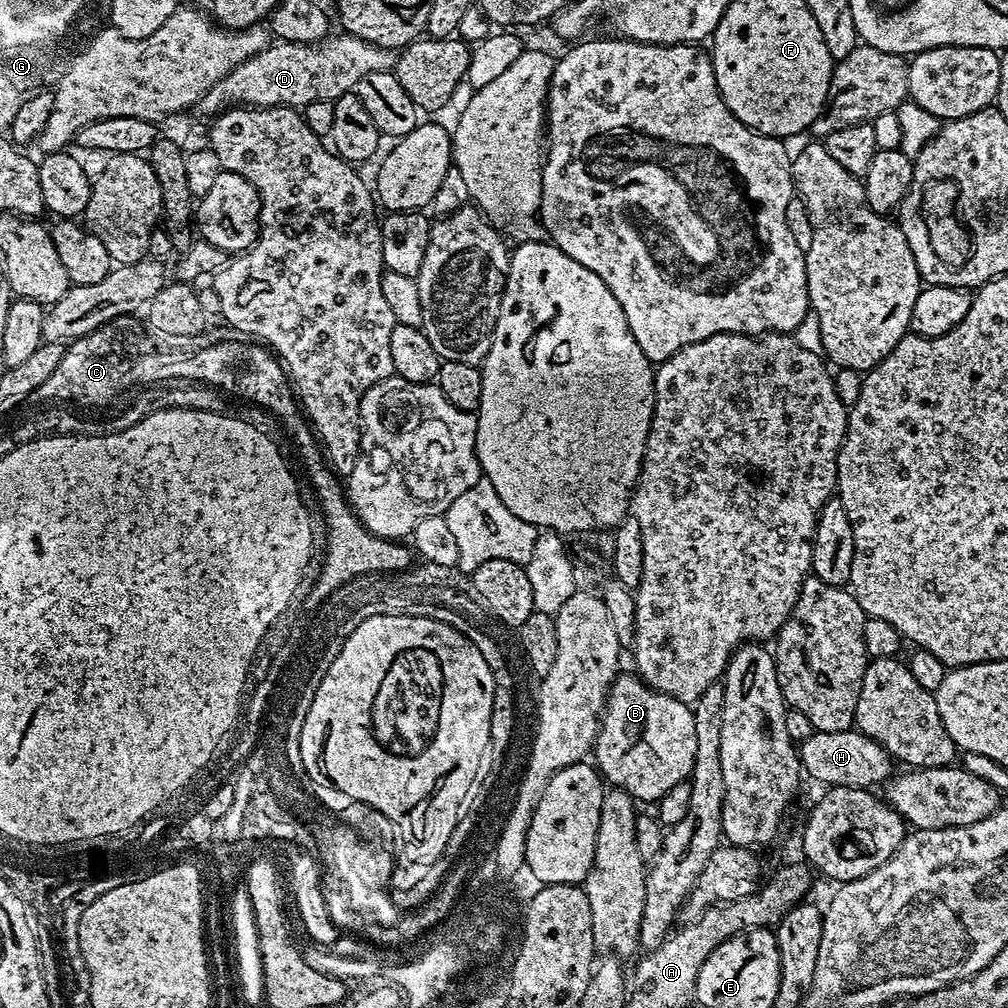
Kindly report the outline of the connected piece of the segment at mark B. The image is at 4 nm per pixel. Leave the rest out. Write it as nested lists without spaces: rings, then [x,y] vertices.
[[[632,670],[621,671],[612,681],[608,698],[604,702],[602,727],[594,745],[598,771],[611,787],[630,793],[632,799],[637,802],[643,802],[643,800],[659,802],[662,794],[666,794],[666,790],[671,790],[674,786],[678,786],[678,782],[691,777],[695,744],[694,714],[689,705],[682,703],[678,698],[649,688]]]

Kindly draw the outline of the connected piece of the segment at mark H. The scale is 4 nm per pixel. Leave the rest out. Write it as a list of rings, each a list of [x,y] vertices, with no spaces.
[[[813,730],[810,738],[799,741],[798,751],[803,775],[807,779],[809,776],[810,779],[817,780],[818,783],[824,784],[823,786],[828,788],[867,788],[872,790],[877,787],[875,784],[887,785],[894,775],[892,755],[882,746],[878,746],[876,742],[855,730],[847,732],[817,732]]]

